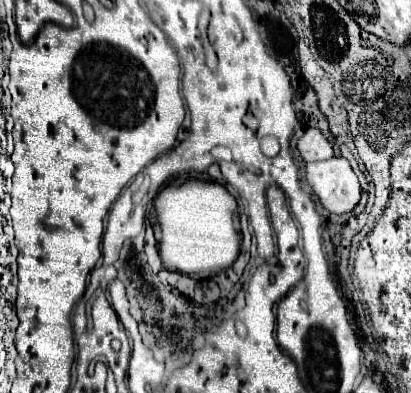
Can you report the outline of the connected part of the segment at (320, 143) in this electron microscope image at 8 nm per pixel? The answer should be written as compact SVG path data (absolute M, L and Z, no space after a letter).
M307 129L297 141L297 149L305 161L323 161L333 157L333 145L323 137L319 129Z

